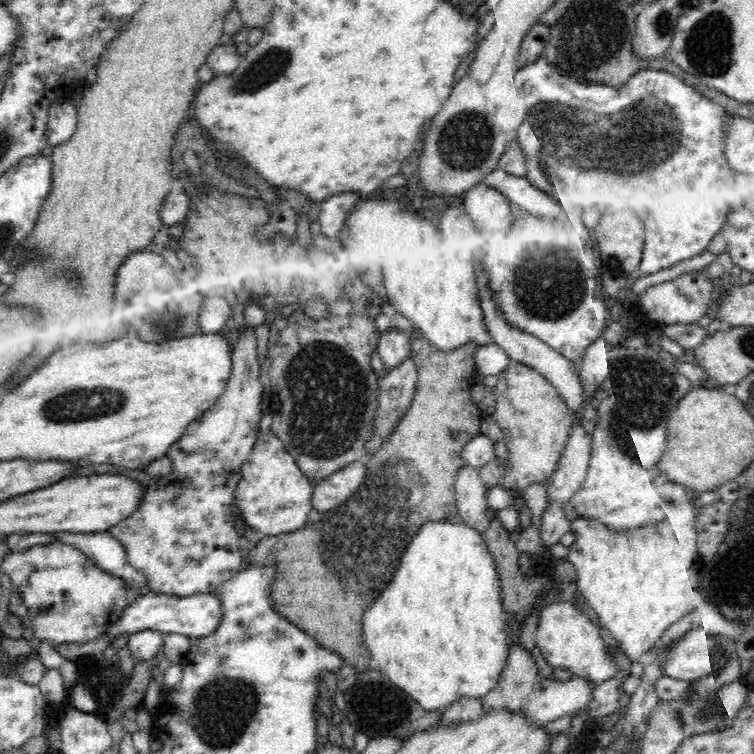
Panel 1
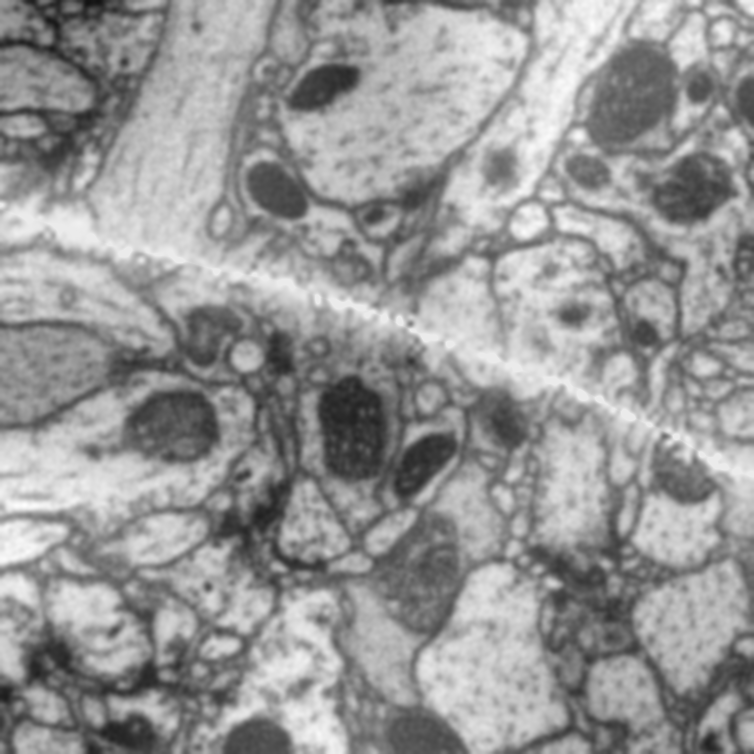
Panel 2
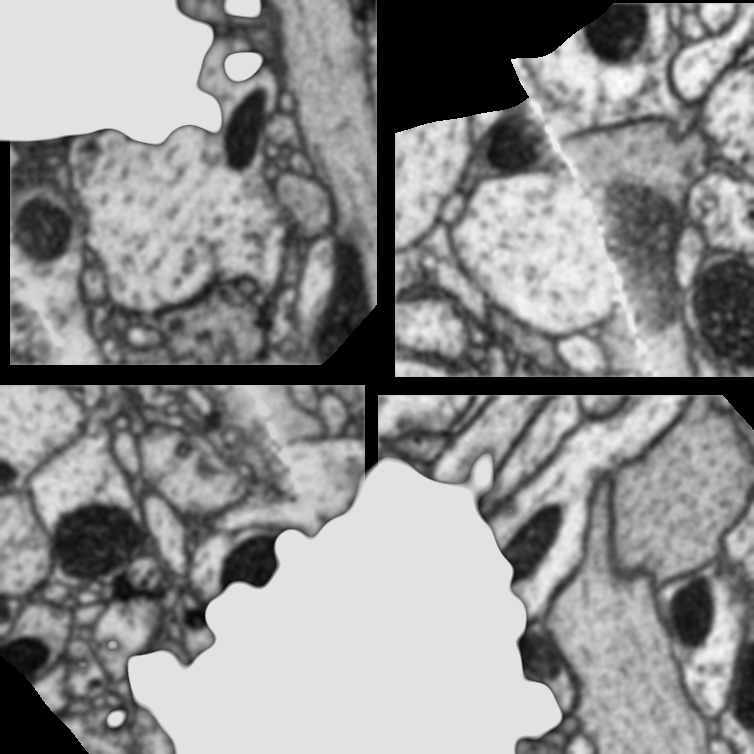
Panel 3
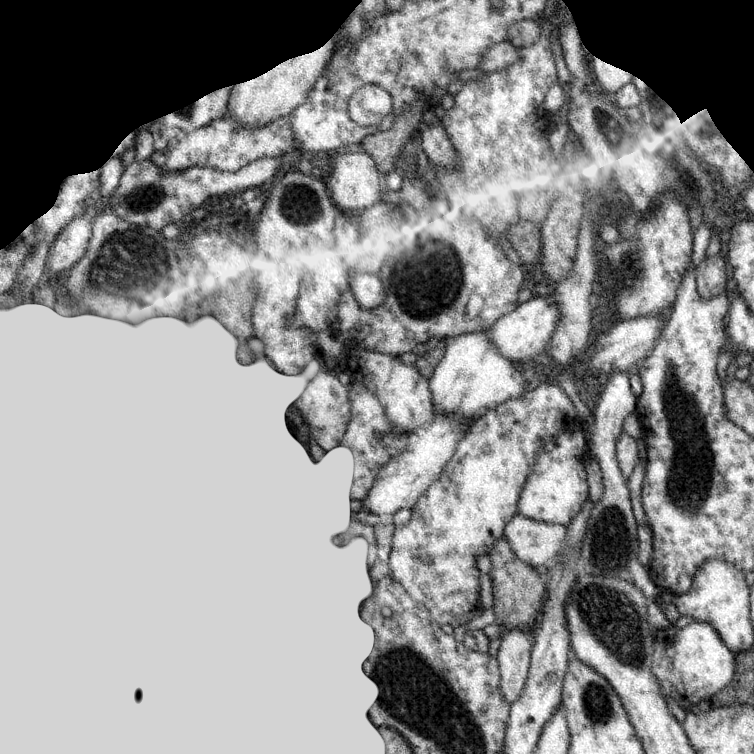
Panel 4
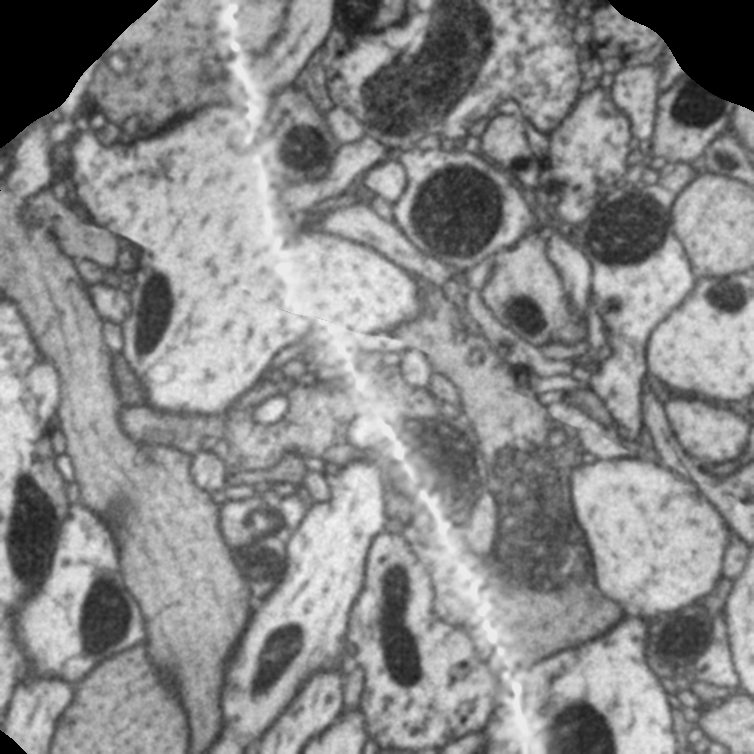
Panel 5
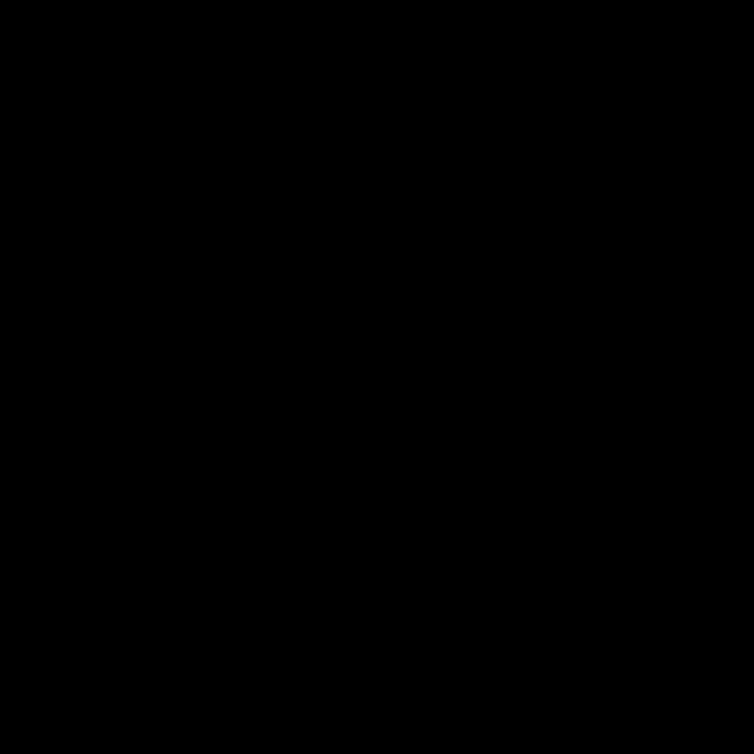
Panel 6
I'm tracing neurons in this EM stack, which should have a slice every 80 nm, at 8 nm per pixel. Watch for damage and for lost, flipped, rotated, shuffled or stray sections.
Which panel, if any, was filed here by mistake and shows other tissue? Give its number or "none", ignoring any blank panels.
4

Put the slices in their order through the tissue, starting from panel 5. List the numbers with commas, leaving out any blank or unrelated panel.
5, 3, 1, 2

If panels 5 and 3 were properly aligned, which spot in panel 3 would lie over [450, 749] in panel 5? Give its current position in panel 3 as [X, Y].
[752, 56]

